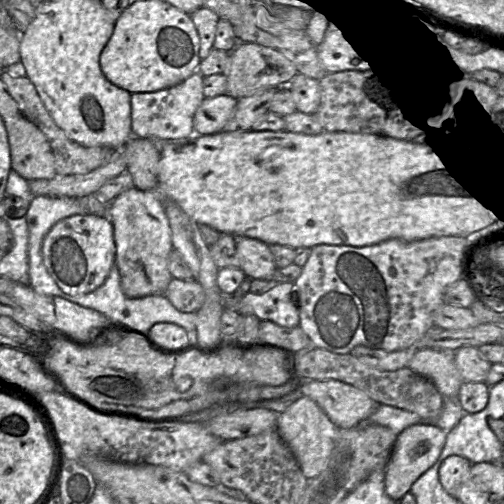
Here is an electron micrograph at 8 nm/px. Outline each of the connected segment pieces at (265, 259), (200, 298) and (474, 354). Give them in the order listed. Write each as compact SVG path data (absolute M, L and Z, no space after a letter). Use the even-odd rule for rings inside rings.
M235 236L241 269L247 277L272 280L277 266L270 246L256 238Z
M172 278L164 295L180 312L197 312L205 301L203 287L195 280Z
M461 347L453 358L464 382L485 383L492 364L480 355L478 347Z

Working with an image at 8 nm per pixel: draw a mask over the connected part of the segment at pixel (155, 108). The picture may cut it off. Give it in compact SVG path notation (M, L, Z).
M194 72L181 83L155 92L132 93L131 131L133 136L144 139L190 139L194 135L194 115L204 99L203 76Z

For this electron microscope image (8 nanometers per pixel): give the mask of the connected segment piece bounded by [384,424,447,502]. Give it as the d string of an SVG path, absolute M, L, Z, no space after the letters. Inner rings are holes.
M414 424L397 436L385 467L384 486L389 497L398 502L410 491L412 484L437 461L446 436L447 432L434 424Z

